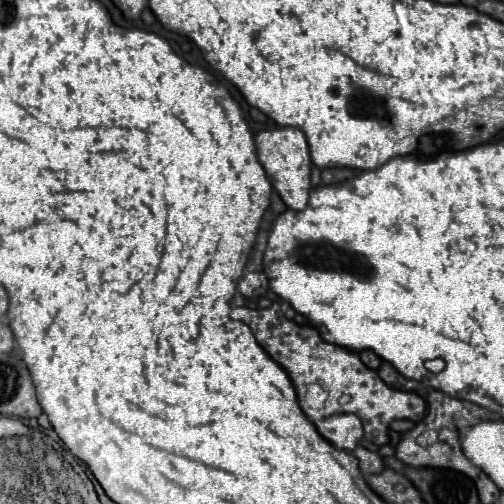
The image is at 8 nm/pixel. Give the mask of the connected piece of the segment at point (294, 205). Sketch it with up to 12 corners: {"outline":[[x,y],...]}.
{"outline":[[299,128],[255,136],[287,208],[307,208],[311,156]]}

